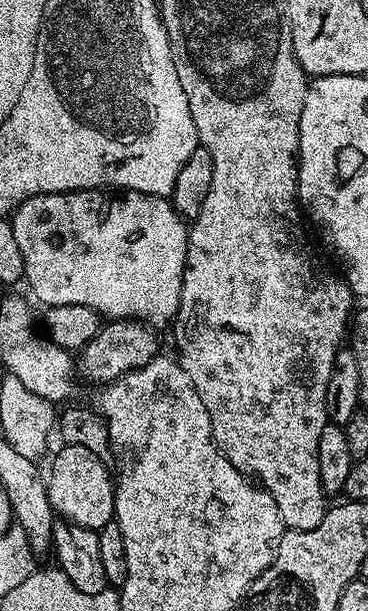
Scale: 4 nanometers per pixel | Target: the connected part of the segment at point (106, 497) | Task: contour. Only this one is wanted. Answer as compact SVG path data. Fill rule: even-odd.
M64 445L56 453L52 466L46 469L48 498L53 514L87 529L99 530L116 516L114 477L108 474L105 458L86 447Z

